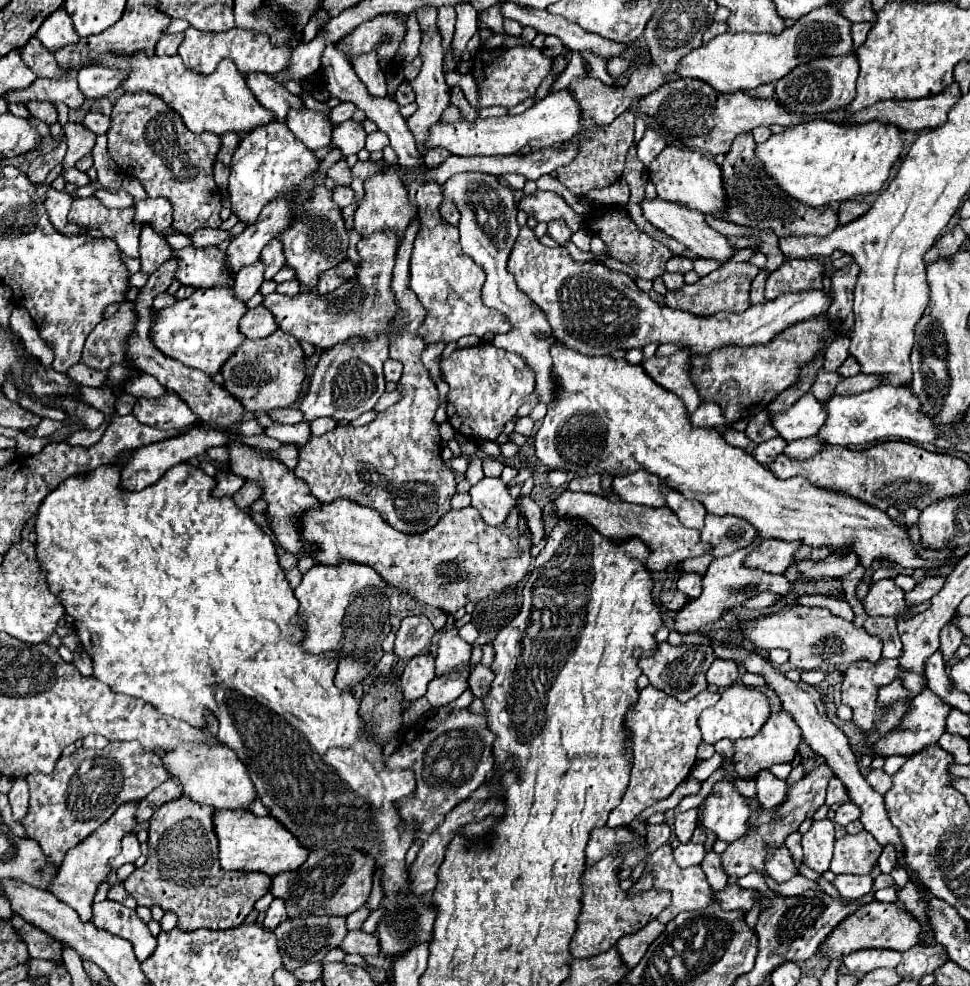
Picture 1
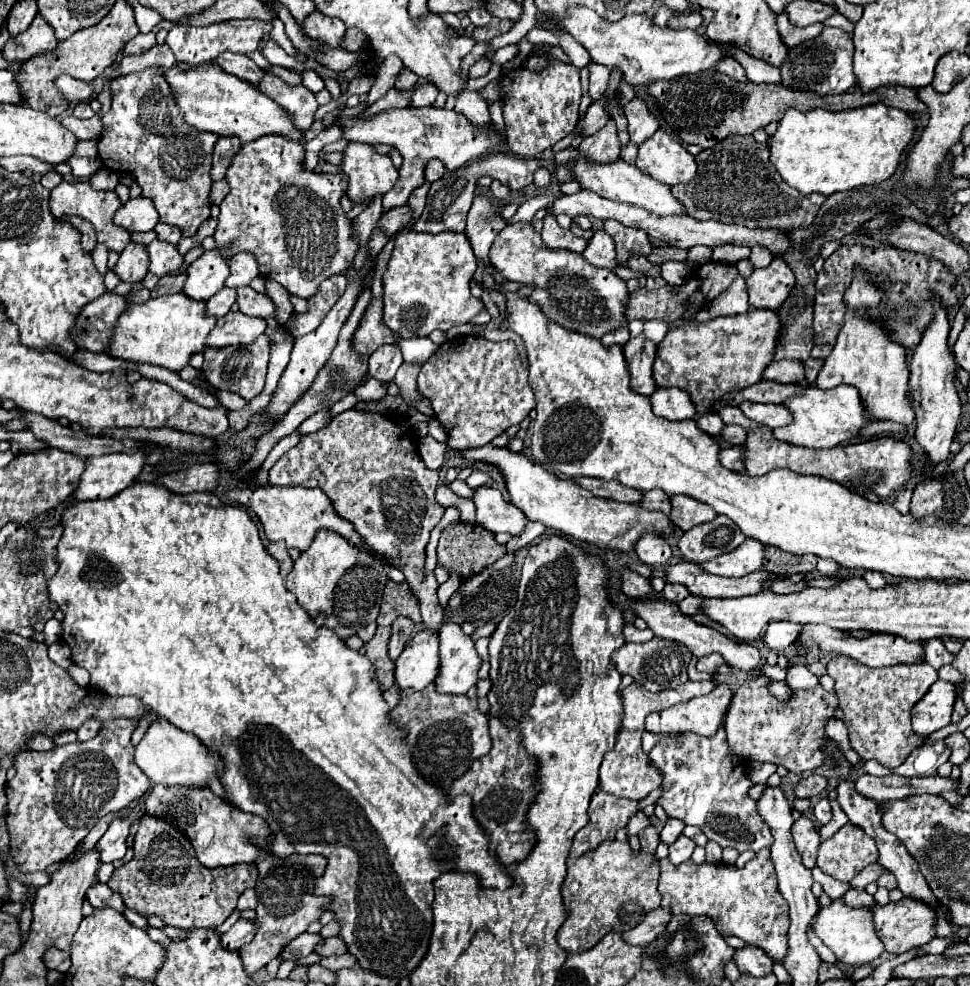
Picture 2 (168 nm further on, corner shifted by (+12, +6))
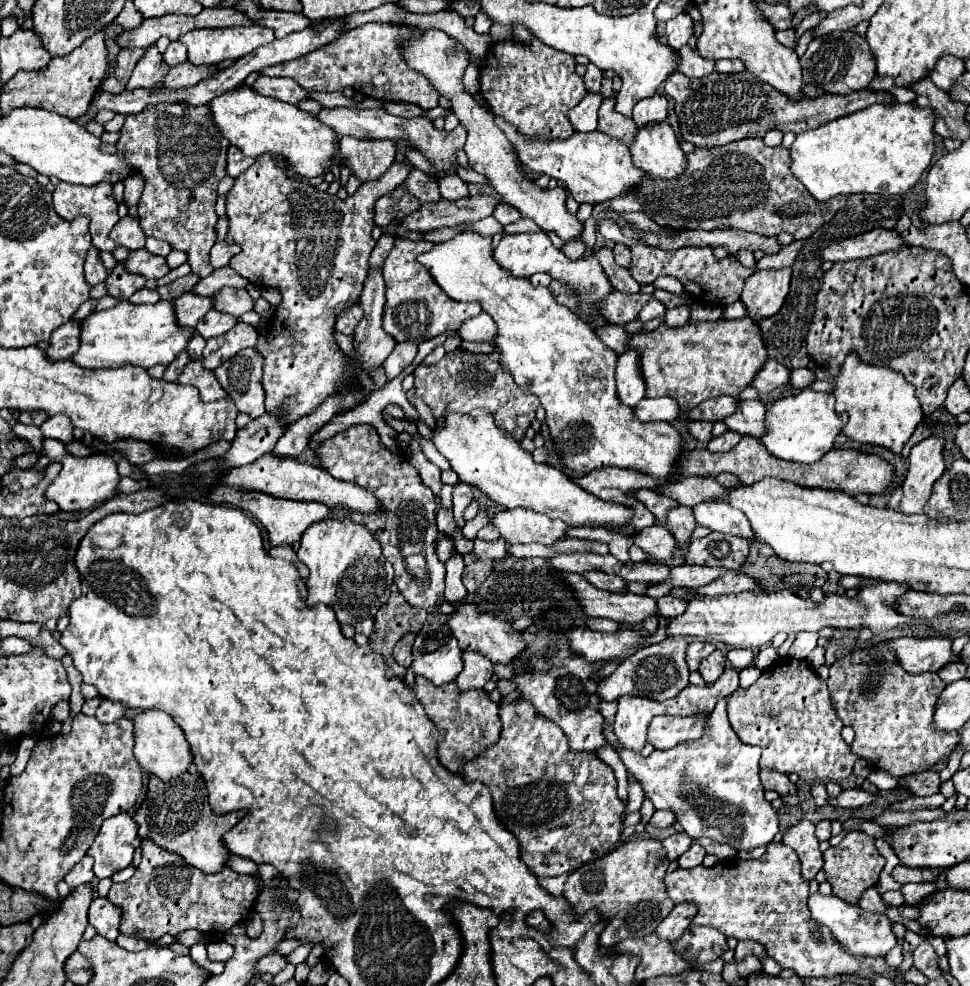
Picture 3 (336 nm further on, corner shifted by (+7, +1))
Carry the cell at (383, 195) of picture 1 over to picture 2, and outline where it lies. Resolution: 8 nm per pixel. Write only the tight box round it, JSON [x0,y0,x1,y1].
[343,142,399,204]

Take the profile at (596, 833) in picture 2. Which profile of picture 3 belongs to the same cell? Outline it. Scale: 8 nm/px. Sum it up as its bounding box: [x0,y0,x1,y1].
[464,701,624,877]

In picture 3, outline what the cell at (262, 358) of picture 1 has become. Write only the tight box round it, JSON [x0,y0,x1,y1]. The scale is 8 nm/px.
[214,349,264,419]

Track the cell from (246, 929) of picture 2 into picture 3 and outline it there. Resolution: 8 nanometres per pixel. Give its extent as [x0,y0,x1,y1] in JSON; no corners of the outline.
[208,941,232,961]

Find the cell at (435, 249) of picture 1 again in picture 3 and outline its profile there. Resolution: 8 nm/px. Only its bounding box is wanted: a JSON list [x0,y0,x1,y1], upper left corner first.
[382,239,480,343]

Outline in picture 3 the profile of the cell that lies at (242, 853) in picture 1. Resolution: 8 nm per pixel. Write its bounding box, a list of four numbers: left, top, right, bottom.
[134,773,244,873]

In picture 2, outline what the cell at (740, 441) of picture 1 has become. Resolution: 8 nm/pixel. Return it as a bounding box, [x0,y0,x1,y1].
[697,412,725,438]

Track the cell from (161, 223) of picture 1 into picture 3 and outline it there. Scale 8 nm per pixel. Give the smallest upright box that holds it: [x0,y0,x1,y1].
[110,215,146,249]

